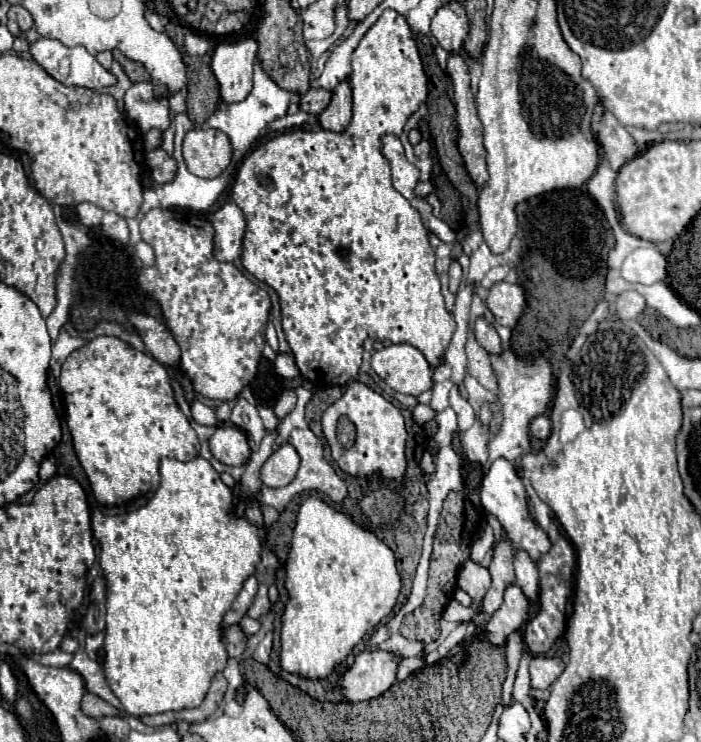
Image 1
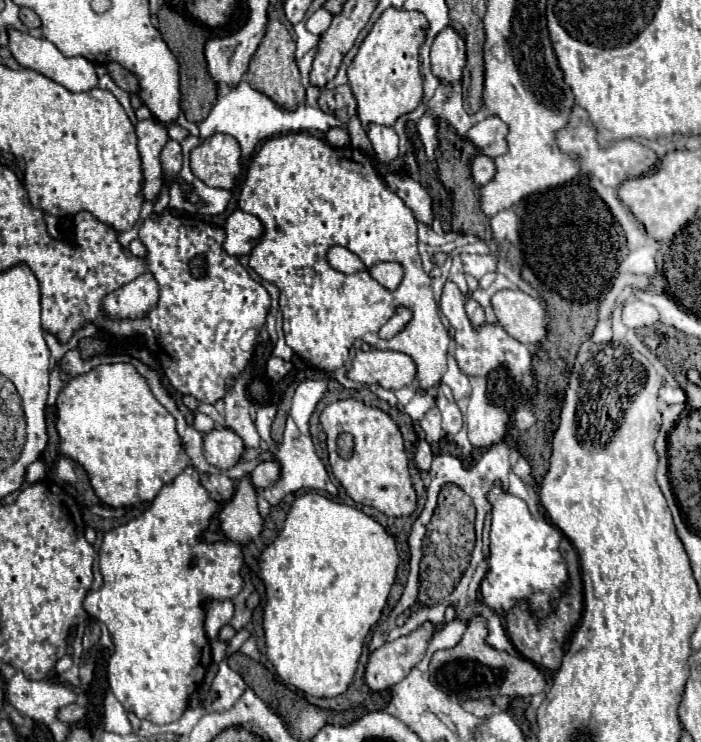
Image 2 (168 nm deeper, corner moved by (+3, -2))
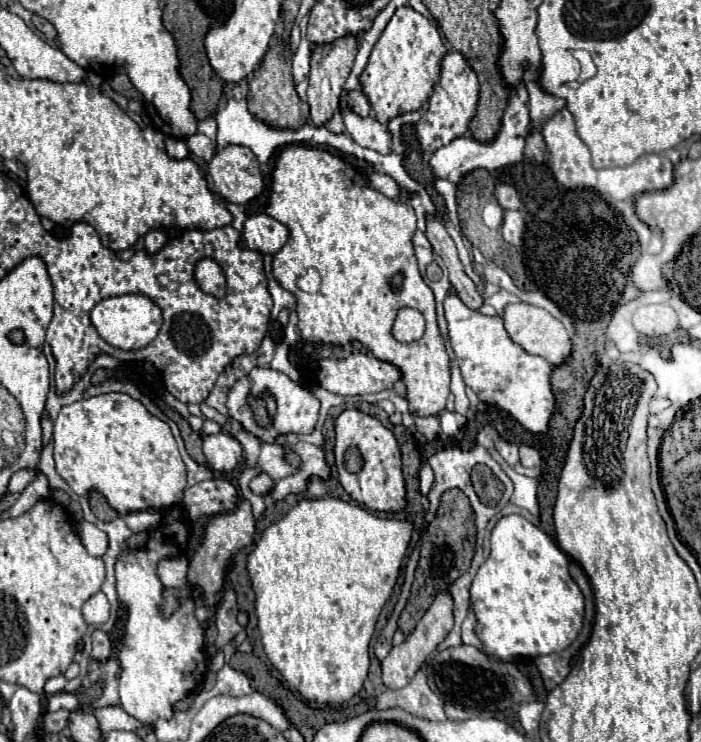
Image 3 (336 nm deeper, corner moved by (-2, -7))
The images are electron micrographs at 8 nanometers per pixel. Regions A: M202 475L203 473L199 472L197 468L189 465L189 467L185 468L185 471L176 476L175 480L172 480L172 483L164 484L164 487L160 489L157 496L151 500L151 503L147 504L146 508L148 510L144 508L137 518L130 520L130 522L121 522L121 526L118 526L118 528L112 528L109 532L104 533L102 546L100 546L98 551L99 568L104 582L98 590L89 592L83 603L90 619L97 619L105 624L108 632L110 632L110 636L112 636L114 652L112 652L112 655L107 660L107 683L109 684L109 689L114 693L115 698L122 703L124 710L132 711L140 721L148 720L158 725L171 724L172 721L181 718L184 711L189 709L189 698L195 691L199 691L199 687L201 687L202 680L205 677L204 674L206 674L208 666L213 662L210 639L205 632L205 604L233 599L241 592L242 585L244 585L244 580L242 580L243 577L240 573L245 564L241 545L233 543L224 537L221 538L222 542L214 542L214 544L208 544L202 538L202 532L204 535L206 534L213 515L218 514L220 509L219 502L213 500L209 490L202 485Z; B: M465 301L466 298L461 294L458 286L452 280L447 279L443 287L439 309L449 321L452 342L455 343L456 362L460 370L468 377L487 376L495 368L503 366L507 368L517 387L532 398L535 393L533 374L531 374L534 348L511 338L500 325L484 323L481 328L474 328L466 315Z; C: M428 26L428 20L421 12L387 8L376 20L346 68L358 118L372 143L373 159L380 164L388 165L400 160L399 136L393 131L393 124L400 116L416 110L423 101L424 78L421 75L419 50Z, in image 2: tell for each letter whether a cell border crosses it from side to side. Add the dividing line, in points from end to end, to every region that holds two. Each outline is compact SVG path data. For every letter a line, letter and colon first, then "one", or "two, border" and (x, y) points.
A: one
B: one
C: two, border (392, 127), (372, 123), (367, 129)

